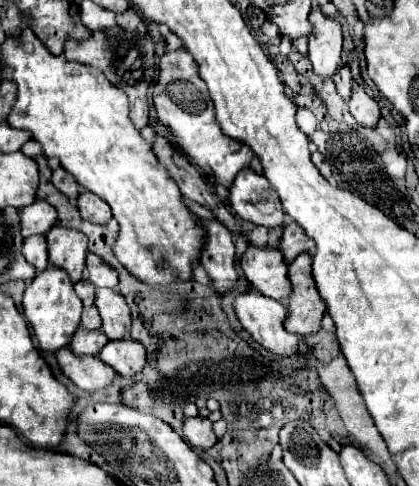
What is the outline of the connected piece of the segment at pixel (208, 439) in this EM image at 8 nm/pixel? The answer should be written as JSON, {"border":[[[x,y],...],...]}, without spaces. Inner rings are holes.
{"border":[[[196,416],[196,418],[186,418],[184,422],[184,440],[200,450],[208,450],[212,448],[218,438],[212,430],[212,422],[204,416]]]}

